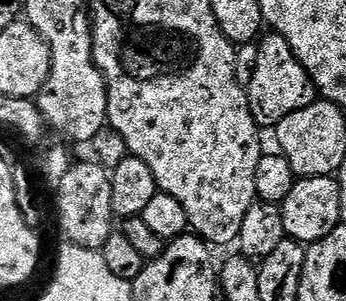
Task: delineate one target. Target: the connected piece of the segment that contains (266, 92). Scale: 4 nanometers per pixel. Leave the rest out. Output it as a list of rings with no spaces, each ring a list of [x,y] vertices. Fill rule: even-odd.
[[[264,35],[258,41],[258,46],[257,66],[253,70],[251,83],[246,85],[249,110],[260,129],[271,130],[276,124],[289,118],[289,114],[297,114],[297,110],[305,110],[305,106],[315,101],[317,93],[305,66],[301,66],[301,62],[293,54],[289,42],[285,42],[283,36]]]

